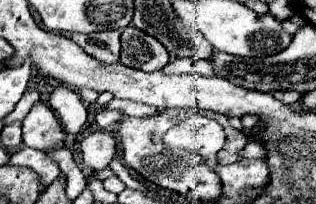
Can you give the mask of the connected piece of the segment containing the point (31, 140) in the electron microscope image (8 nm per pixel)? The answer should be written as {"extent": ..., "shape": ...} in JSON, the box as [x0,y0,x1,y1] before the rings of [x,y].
{"extent":[22,100,64,150],"shape":[[[40,100],[32,106],[28,116],[22,122],[24,146],[38,150],[48,150],[52,144],[64,142],[64,130],[54,116],[54,112]]]}

